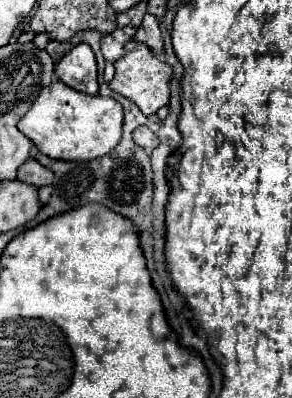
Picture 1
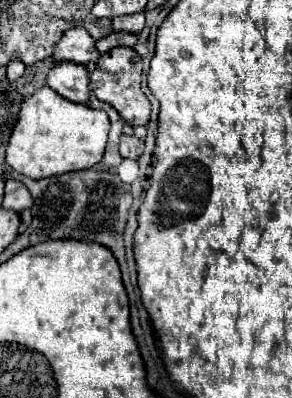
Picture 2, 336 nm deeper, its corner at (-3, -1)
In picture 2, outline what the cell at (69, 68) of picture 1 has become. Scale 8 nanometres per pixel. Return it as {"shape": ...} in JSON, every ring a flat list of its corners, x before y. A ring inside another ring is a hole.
{"shape":[[58,61,46,79,46,85,54,89,58,95,62,95,68,101,74,103,86,103,90,97,88,87,88,71,80,63,72,61]]}

